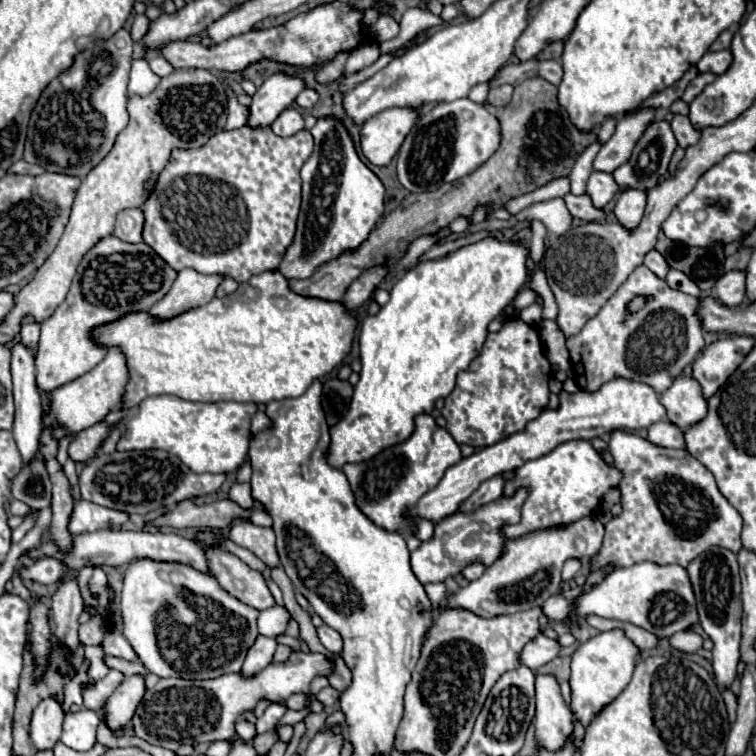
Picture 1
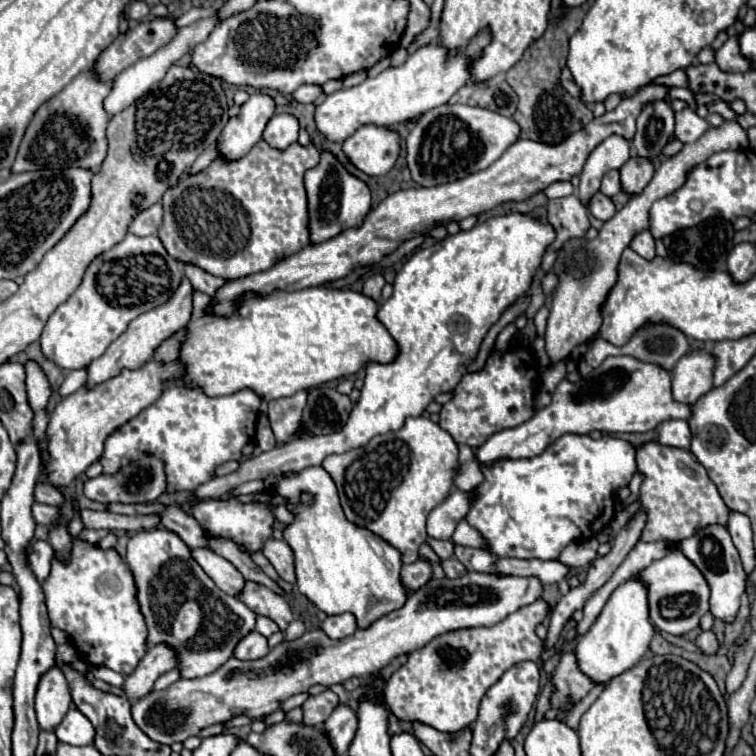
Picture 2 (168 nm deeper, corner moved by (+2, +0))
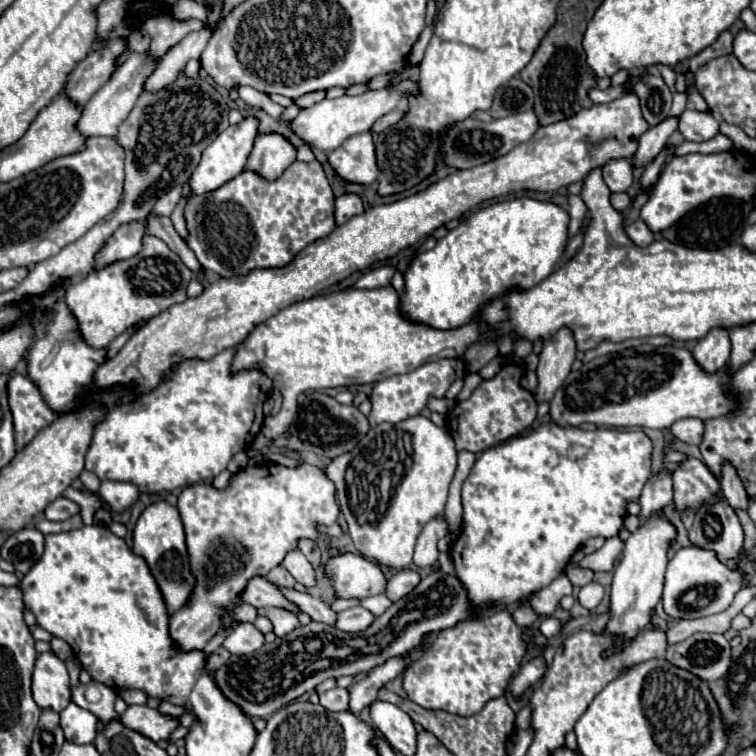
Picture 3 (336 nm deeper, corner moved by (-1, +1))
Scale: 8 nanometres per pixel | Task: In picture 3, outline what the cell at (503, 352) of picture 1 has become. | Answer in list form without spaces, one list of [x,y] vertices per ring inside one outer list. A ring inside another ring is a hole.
[[[509,363],[501,367],[501,371],[493,379],[485,379],[469,399],[459,401],[453,411],[447,413],[449,433],[455,441],[457,451],[465,449],[471,453],[481,453],[497,443],[503,443],[517,433],[529,429],[537,417],[537,401],[533,395],[521,387],[523,367],[517,363]]]

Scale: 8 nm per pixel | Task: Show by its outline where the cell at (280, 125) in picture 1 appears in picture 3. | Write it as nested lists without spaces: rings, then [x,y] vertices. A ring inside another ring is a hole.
[[[261,133],[249,155],[245,169],[261,173],[265,179],[277,179],[293,161],[297,149],[281,133]]]

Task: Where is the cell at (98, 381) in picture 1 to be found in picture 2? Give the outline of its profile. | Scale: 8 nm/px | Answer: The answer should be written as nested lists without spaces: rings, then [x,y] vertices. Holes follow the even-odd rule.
[[[184,278],[182,284],[178,286],[178,290],[174,292],[174,296],[172,296],[166,304],[162,304],[162,306],[150,310],[150,312],[144,312],[144,314],[140,314],[136,320],[132,320],[130,326],[126,328],[126,332],[120,334],[120,336],[108,346],[106,354],[102,354],[102,358],[96,358],[96,360],[88,366],[88,384],[90,384],[90,386],[100,384],[100,382],[104,382],[104,380],[108,380],[108,378],[120,374],[122,368],[130,368],[130,370],[140,368],[140,366],[154,354],[156,346],[158,346],[164,338],[172,336],[176,330],[180,330],[182,326],[188,324],[188,320],[190,320],[190,316],[192,316],[192,292],[194,292],[192,284]]]

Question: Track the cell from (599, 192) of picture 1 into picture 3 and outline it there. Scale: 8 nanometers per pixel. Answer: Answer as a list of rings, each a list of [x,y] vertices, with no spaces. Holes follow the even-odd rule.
[[[611,159],[603,165],[603,179],[611,193],[623,193],[633,183],[633,167],[629,159]]]

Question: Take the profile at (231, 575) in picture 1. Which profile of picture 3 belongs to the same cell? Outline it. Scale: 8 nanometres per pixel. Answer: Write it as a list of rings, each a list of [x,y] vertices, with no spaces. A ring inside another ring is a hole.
[[[261,607],[257,611],[259,611],[259,615],[265,615],[267,619],[271,619],[273,631],[277,637],[285,637],[287,633],[291,633],[299,625],[297,615],[293,611],[283,609],[283,607]]]

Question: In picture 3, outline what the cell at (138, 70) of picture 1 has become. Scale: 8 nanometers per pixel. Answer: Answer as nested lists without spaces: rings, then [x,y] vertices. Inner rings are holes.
[[[141,28],[132,29],[127,39],[131,51],[129,59],[123,65],[119,65],[113,77],[83,105],[83,115],[81,121],[77,123],[77,129],[87,137],[115,137],[117,127],[129,117],[147,79],[153,75],[153,71],[159,65],[159,59],[147,53],[151,38],[147,33],[143,33]]]

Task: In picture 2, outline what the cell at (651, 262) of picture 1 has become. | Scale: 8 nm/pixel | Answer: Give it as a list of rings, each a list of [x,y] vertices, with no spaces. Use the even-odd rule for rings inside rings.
[[[648,230],[638,232],[638,234],[632,238],[630,248],[632,248],[634,252],[638,252],[638,254],[640,254],[642,258],[646,258],[646,260],[652,260],[652,258],[656,256],[656,250],[654,250],[654,238],[652,238],[652,234],[650,234]]]

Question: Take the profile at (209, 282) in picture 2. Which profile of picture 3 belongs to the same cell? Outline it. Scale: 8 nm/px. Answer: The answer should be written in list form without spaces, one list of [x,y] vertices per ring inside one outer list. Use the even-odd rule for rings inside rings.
[[[149,215],[147,217],[147,223],[149,223],[151,235],[163,239],[169,245],[169,249],[175,251],[181,257],[181,261],[195,273],[195,277],[201,283],[205,283],[205,269],[203,269],[203,265],[197,261],[195,253],[185,245],[185,241],[177,235],[177,231],[173,229],[171,219],[169,217],[153,217],[153,215]]]

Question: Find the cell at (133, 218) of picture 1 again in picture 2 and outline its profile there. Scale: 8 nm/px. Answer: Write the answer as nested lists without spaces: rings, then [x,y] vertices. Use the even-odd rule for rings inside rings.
[[[162,202],[150,206],[148,210],[140,212],[132,224],[130,224],[130,232],[136,236],[150,236],[158,232],[158,226],[162,224]]]

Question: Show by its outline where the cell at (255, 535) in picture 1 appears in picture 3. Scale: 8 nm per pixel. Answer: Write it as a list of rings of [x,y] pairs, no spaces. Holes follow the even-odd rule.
[[[297,549],[289,551],[283,559],[283,567],[293,575],[293,579],[297,583],[303,583],[303,585],[313,585],[315,583],[315,571],[311,567],[311,563],[305,559],[305,555]]]

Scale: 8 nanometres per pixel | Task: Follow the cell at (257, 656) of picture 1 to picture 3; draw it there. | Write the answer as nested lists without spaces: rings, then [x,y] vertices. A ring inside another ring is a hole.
[[[239,625],[235,627],[223,641],[223,647],[233,655],[247,655],[263,645],[263,633],[255,625]]]

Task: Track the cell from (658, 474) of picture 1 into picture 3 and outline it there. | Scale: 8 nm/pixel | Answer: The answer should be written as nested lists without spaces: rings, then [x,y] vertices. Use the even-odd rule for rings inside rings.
[[[689,457],[673,471],[673,503],[677,511],[687,513],[689,509],[715,503],[717,493],[719,481],[707,471],[703,461]]]

